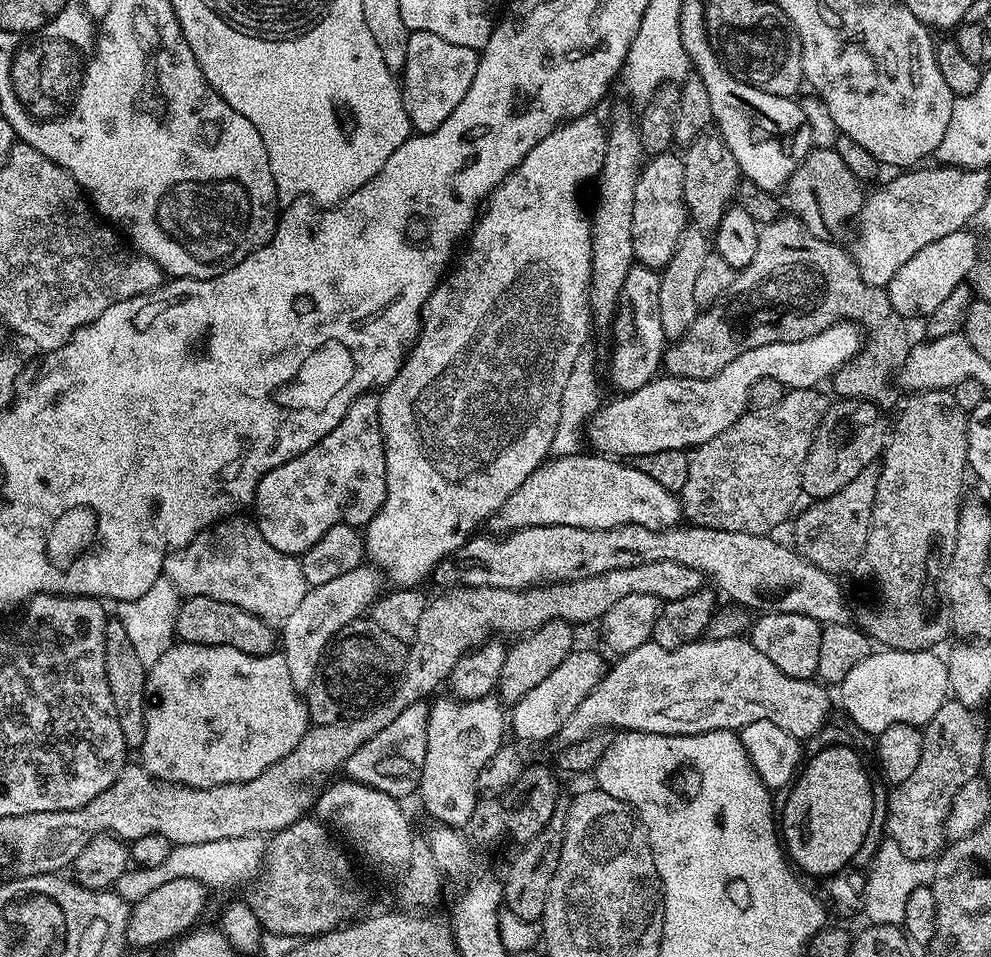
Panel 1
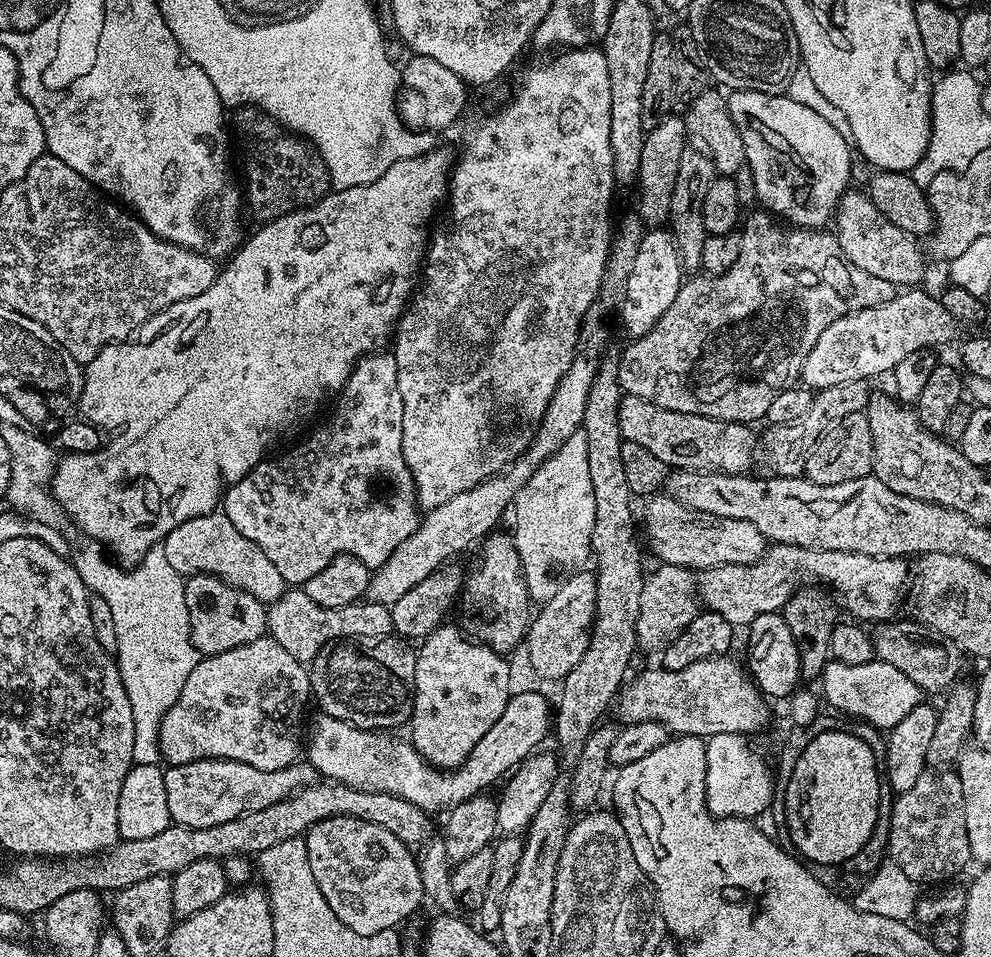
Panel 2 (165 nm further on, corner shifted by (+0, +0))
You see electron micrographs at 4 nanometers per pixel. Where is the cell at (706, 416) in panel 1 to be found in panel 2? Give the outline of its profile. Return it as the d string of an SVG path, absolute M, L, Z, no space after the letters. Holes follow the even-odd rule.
M912 286L897 291L895 298L882 306L850 311L830 322L830 326L822 330L822 338L814 342L814 350L802 361L803 383L819 390L851 380L868 380L883 372L884 375L891 373L906 354L946 343L958 331L956 319L935 295L922 289Z

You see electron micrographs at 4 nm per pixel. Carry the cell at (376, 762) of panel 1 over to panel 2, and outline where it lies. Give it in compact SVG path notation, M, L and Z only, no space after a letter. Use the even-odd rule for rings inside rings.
M199 760L164 768L166 803L170 805L172 824L192 828L217 826L238 818L244 812L263 810L266 806L295 795L301 788L317 783L317 780L316 769L307 762L297 762L282 770L258 770L258 766L246 766L233 760Z

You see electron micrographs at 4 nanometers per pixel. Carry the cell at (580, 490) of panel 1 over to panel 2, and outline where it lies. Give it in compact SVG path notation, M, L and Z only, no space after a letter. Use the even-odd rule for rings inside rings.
M656 494L644 508L644 532L648 535L648 544L652 552L657 556L657 561L682 566L689 570L703 570L714 566L742 566L753 564L764 557L766 541L758 526L750 522L742 522L742 518L722 518L709 512L696 512L693 508L687 508L682 502L678 502L670 495Z

